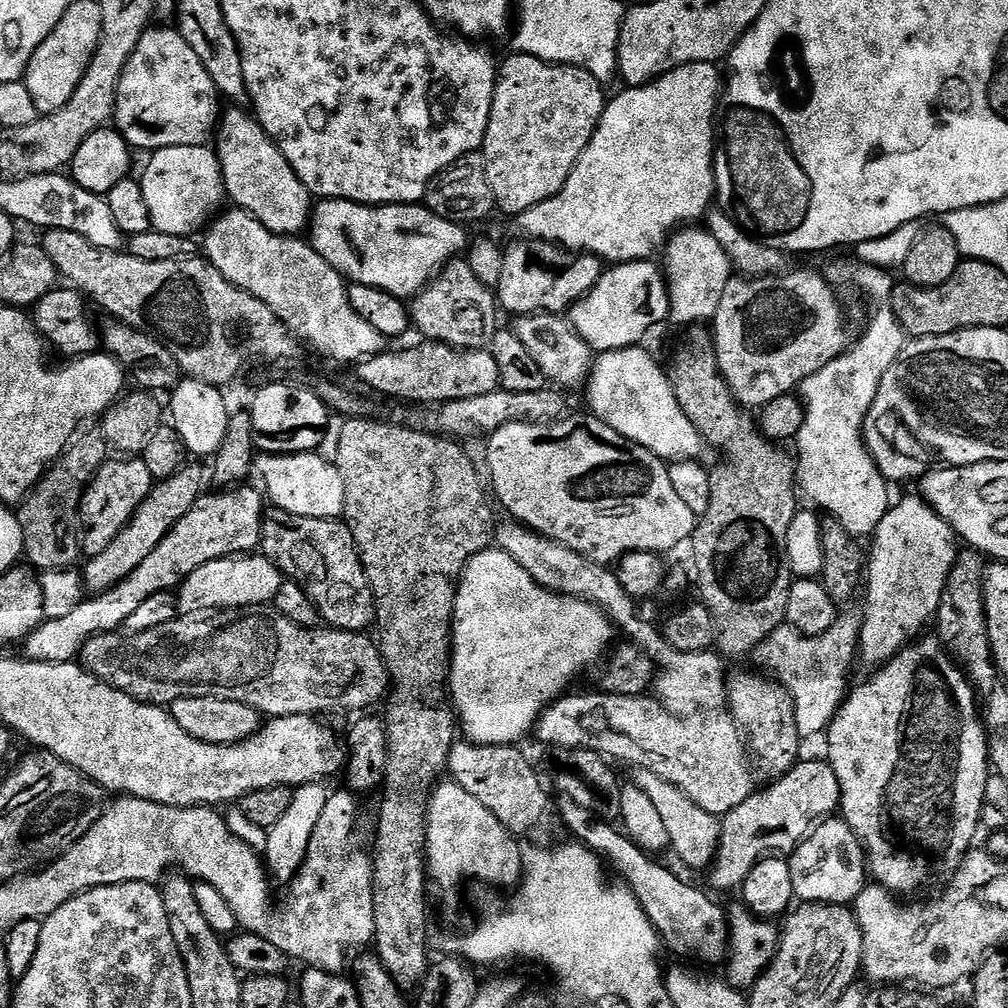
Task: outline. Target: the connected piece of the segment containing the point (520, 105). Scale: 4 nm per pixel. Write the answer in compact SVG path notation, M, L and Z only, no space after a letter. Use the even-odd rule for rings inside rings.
M512 54L498 68L494 102L490 106L490 122L486 126L482 155L486 178L496 199L496 208L512 218L554 198L566 186L566 178L574 170L578 158L586 150L604 113L606 95L601 81L581 68L548 64L533 56Z

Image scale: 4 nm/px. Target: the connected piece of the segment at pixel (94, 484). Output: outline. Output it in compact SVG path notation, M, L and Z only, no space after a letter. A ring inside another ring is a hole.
M112 458L97 470L80 503L80 547L85 557L102 554L150 494L154 481L142 458Z

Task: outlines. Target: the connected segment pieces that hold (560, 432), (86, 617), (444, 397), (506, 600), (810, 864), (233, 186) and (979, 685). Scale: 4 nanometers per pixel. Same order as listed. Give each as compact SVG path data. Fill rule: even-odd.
M571 414L565 415L563 418L559 420L550 420L547 422L533 422L531 420L523 420L522 422L510 422L506 426L502 426L498 429L498 431L491 433L487 437L488 440L488 472L492 475L492 488L490 484L490 492L494 497L496 495L495 503L505 508L506 511L509 512L511 519L515 521L515 523L523 524L524 527L532 529L532 531L537 532L539 536L545 536L546 538L550 538L554 542L558 542L562 546L566 546L570 550L574 550L578 554L582 554L588 560L593 560L595 564L602 564L605 566L615 565L620 559L622 559L628 552L658 552L661 554L668 554L668 551L671 548L676 548L679 544L687 545L689 541L692 539L692 534L696 530L696 525L698 523L698 518L694 514L692 510L690 510L690 506L686 506L686 502L682 502L682 497L674 491L674 485L670 483L670 474L668 473L668 464L665 461L661 460L659 456L656 456L650 450L646 450L642 446L638 446L633 440L627 440L622 434L618 434L618 430L610 430L610 426L606 426L606 422L602 422L596 416L591 414L585 414L585 416L571 416Z
M236 486L231 490L215 490L200 495L190 514L186 514L186 518L182 518L178 526L174 526L174 530L170 530L170 534L158 542L156 549L139 564L134 574L106 592L81 599L68 611L66 618L45 619L40 627L35 628L22 642L23 659L71 664L87 640L104 632L123 629L126 618L130 618L130 614L134 614L142 602L147 602L153 594L179 589L184 579L198 570L198 566L206 566L206 562L214 562L218 558L255 553L260 546L266 500L260 492L261 497L248 487Z
M436 340L419 343L413 348L400 348L397 352L385 350L359 361L355 365L357 378L372 391L392 400L431 406L481 397L499 389L498 364L489 349L455 348Z
M493 546L479 552L475 558L464 568L464 575L460 582L460 587L456 590L456 619L452 621L452 675L450 677L450 699L454 705L454 711L458 717L459 727L463 735L474 744L510 744L519 745L520 739L524 735L531 733L535 729L537 720L543 714L544 709L552 703L553 700L559 700L561 696L569 691L568 688L576 679L580 672L587 668L592 668L605 659L606 653L613 647L612 632L614 625L608 618L607 612L604 612L596 604L591 604L585 600L579 600L573 596L560 596L556 592L546 590L510 554L501 552L499 548Z
M829 818L816 825L805 836L804 841L787 857L790 866L790 882L794 882L794 897L805 904L851 905L866 888L866 853L860 846L860 839L850 830L842 818Z
M232 106L223 113L218 125L218 135L214 140L214 151L220 160L220 169L224 179L224 190L229 201L233 200L235 207L241 212L249 212L266 230L279 236L299 237L300 231L309 227L314 211L314 197L304 183L294 174L290 162L278 150L278 146L266 134L266 130L255 115L244 113L240 106Z
M975 550L957 555L944 587L944 597L934 617L934 630L953 660L964 669L965 676L981 697L988 697L998 685L998 669L992 658L992 643L988 637L988 619L984 605L984 574L986 560Z

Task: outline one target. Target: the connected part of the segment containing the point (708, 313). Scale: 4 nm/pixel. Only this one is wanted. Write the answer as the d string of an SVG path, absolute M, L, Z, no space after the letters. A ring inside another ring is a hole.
M688 226L669 239L663 256L662 271L668 281L671 323L704 326L715 321L718 302L722 302L722 290L726 290L728 283L734 279L732 260L718 238L714 238L707 227Z

